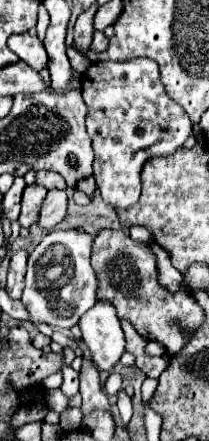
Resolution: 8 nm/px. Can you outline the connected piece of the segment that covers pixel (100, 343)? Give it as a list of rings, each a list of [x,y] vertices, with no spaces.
[[[98,300],[92,310],[80,318],[78,326],[96,368],[110,372],[126,350],[116,308],[112,308],[108,300]]]

